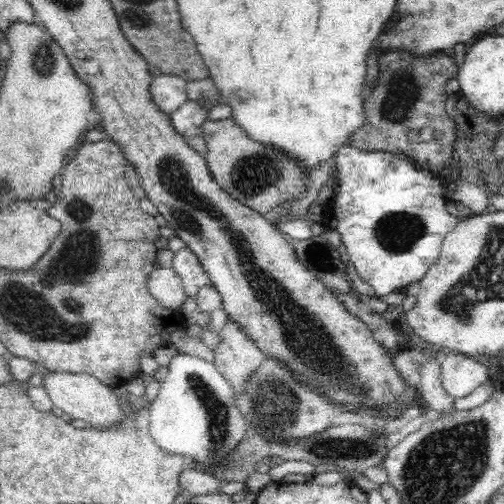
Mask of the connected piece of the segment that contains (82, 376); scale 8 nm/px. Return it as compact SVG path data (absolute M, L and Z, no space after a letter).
M48 372L42 375L42 387L46 389L52 406L63 413L70 414L73 420L83 420L87 428L108 429L109 426L120 424L125 420L124 413L120 410L118 397L112 388L104 386L98 379L88 373L72 374L68 372Z

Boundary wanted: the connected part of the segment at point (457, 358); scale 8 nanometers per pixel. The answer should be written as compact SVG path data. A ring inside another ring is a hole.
M460 354L442 357L442 387L452 402L470 395L489 378L488 363L484 360Z

